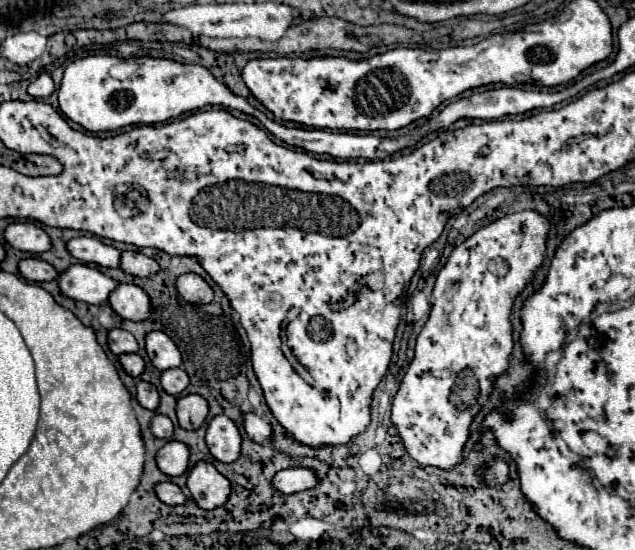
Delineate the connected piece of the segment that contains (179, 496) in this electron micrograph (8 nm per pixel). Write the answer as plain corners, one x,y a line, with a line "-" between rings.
162,482
162,484
156,484
156,494
158,498
164,502
164,504
170,504
170,506
176,506
176,504
186,504
186,494
182,492
182,488
174,482

